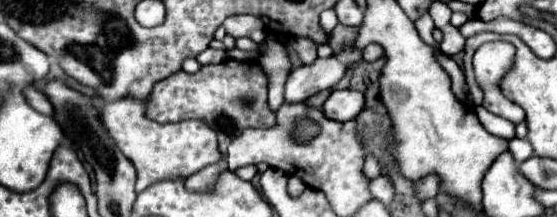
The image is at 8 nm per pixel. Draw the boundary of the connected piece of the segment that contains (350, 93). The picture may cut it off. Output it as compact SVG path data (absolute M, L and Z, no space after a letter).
M344 89L344 91L332 91L330 97L324 103L324 113L334 121L350 121L354 119L364 107L364 95L362 91Z

